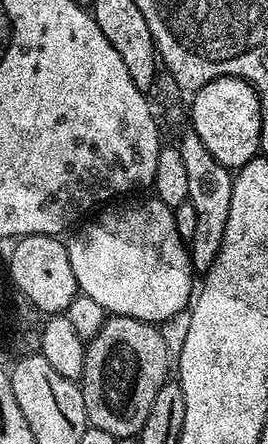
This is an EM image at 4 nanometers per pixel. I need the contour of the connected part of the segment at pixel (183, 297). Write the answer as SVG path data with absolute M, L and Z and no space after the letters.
M148 197L144 203L135 203L132 207L110 207L103 209L108 211L100 210L91 217L96 219L88 218L70 236L72 239L66 240L69 266L73 269L79 291L93 297L93 301L97 301L111 315L124 315L156 325L173 317L173 313L188 310L193 299L193 268L188 244L177 233L174 210L154 197Z

